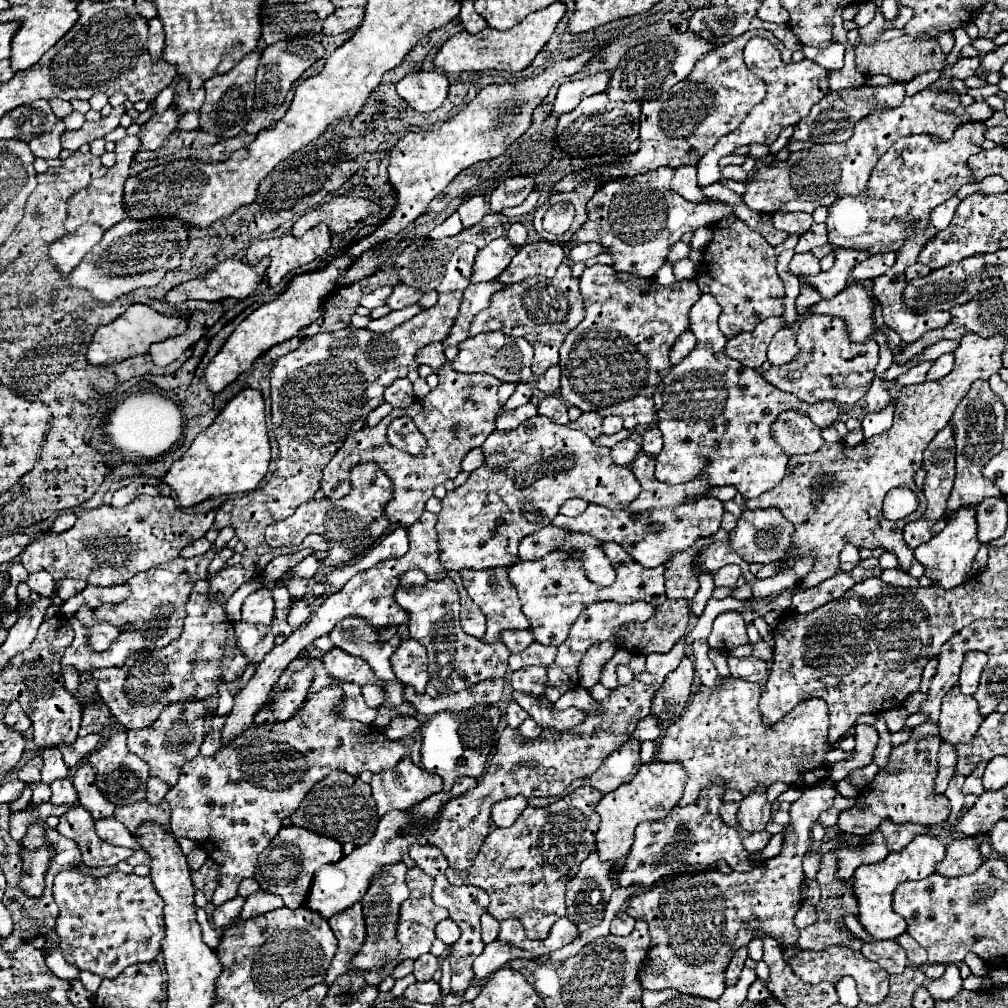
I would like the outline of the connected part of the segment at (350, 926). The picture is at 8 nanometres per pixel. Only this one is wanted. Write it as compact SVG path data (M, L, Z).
M355 903L349 909L335 913L329 919L329 925L339 941L337 953L331 961L331 967L327 969L327 983L333 983L341 973L347 971L349 959L359 951L361 943L365 941L365 923L361 913L361 903Z

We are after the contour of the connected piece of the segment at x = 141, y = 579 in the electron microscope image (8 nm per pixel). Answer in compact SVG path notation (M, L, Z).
M207 551L203 555L197 555L193 559L173 559L165 565L159 565L151 571L139 573L135 577L131 577L127 581L127 587L131 589L131 597L125 599L123 603L115 603L115 605L101 605L93 611L95 619L107 619L107 623L115 625L115 627L123 627L127 623L135 625L135 631L125 631L119 635L119 639L107 649L107 651L91 651L91 647L87 647L87 629L83 627L83 623L79 623L79 619L69 617L69 623L75 631L75 639L73 643L67 647L65 655L63 655L63 663L65 665L73 665L77 669L83 669L81 673L81 691L77 697L87 697L87 699L99 699L99 693L95 689L95 681L91 679L91 669L99 669L99 667L111 667L111 665L123 665L125 659L141 649L159 649L169 645L173 639L177 639L181 635L183 629L183 619L185 619L185 605L189 601L191 589L195 585L197 579L207 579L207 565L209 561L215 557L215 553Z

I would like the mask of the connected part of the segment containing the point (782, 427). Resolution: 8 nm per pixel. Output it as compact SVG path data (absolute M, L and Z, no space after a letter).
M801 411L779 413L779 419L771 423L771 435L775 435L775 443L779 443L789 457L815 453L825 443L821 427L811 423L811 419Z

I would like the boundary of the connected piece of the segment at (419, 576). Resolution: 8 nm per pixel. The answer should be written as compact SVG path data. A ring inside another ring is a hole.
M415 569L415 571L407 571L405 575L401 575L397 589L399 587L417 587L417 585L423 585L423 583L427 583L427 575L423 571Z

